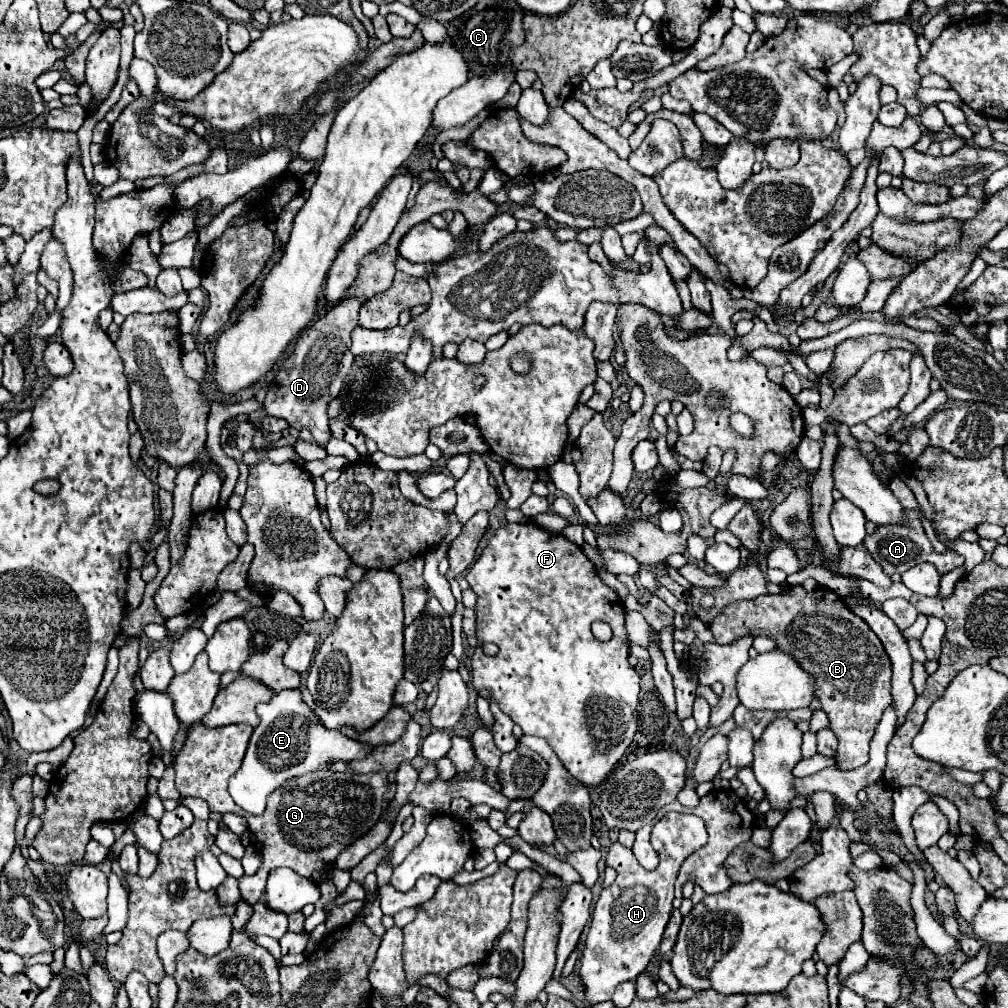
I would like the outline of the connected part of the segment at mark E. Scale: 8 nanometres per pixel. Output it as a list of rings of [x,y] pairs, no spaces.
[[[298,689],[280,691],[270,699],[270,703],[258,705],[256,713],[260,717],[260,725],[254,729],[242,767],[236,771],[234,777],[230,777],[228,787],[232,799],[244,811],[254,815],[264,813],[266,799],[272,795],[272,791],[284,787],[286,781],[312,771],[330,769],[330,763],[334,761],[364,759],[374,751],[374,745],[370,743],[344,737],[340,735],[340,731],[328,731],[320,723],[316,725],[316,719],[310,707],[302,701]]]

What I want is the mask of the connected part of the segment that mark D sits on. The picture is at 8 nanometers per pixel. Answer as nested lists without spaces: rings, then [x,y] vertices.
[[[362,297],[344,299],[332,311],[312,323],[312,327],[308,327],[304,335],[300,335],[294,353],[280,365],[274,377],[274,387],[266,393],[266,415],[286,419],[294,429],[310,429],[314,441],[318,443],[326,443],[330,439],[328,405],[338,397],[342,383],[354,365],[354,355],[350,351],[350,333],[358,325],[358,311],[362,303]]]

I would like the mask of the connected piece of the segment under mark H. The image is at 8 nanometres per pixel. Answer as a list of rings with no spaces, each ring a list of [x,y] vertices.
[[[666,813],[654,827],[650,843],[660,855],[660,865],[654,871],[644,869],[632,849],[622,843],[612,843],[606,865],[614,867],[618,877],[606,887],[596,901],[588,939],[580,957],[580,977],[586,985],[586,999],[590,1003],[602,1003],[612,997],[612,991],[622,981],[636,979],[658,951],[664,927],[670,919],[672,901],[674,901],[674,881],[680,869],[680,863],[694,851],[698,851],[708,841],[704,821],[696,815],[684,813]]]

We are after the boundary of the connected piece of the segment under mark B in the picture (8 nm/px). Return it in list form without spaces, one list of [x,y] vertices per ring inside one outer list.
[[[786,587],[778,595],[760,595],[752,601],[734,601],[726,605],[712,621],[710,631],[718,645],[730,645],[746,635],[752,637],[762,635],[772,639],[776,643],[776,649],[792,655],[792,659],[796,659],[800,667],[806,673],[812,673],[812,677],[816,679],[814,695],[820,701],[822,711],[830,719],[830,729],[838,737],[838,751],[836,751],[838,767],[856,769],[868,761],[868,747],[874,729],[884,709],[892,703],[892,695],[890,695],[892,661],[878,635],[868,627],[868,623],[864,623],[864,619],[860,619],[846,607],[844,599],[840,599],[834,591],[824,587],[818,587],[812,593],[804,591],[802,587]]]

